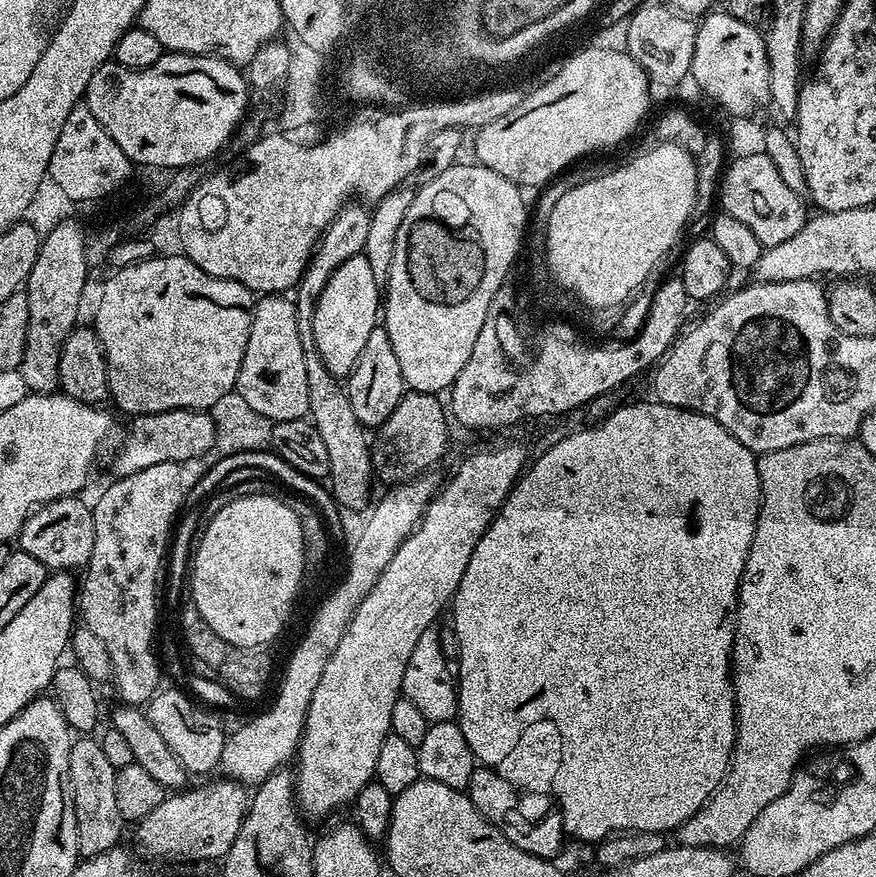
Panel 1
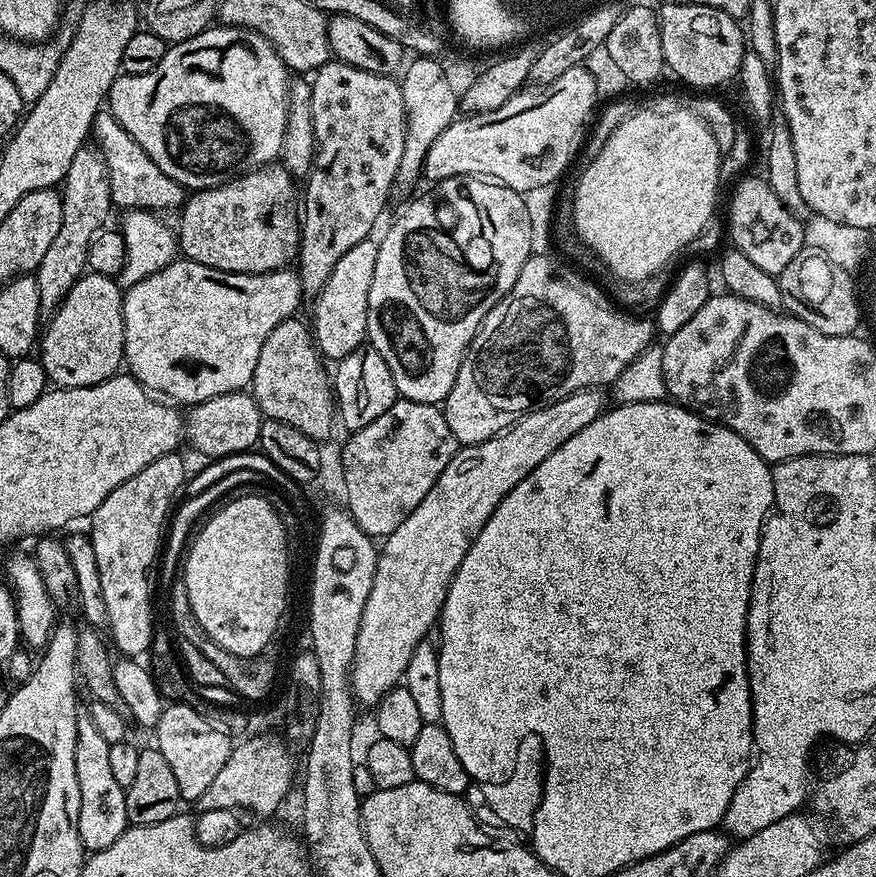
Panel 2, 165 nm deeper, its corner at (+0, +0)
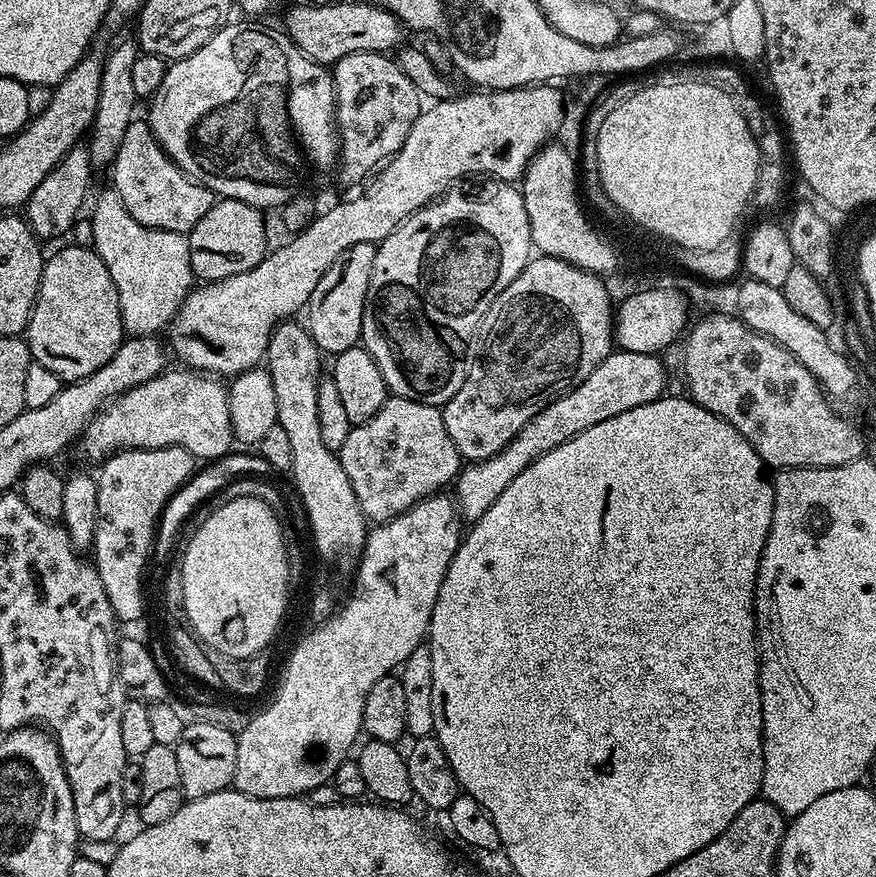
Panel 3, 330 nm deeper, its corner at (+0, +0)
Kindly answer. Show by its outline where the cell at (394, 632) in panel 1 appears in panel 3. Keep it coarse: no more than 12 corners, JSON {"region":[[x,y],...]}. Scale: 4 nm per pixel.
{"region":[[613,350],[498,454],[461,467],[475,522],[542,454],[665,395],[659,355]]}

